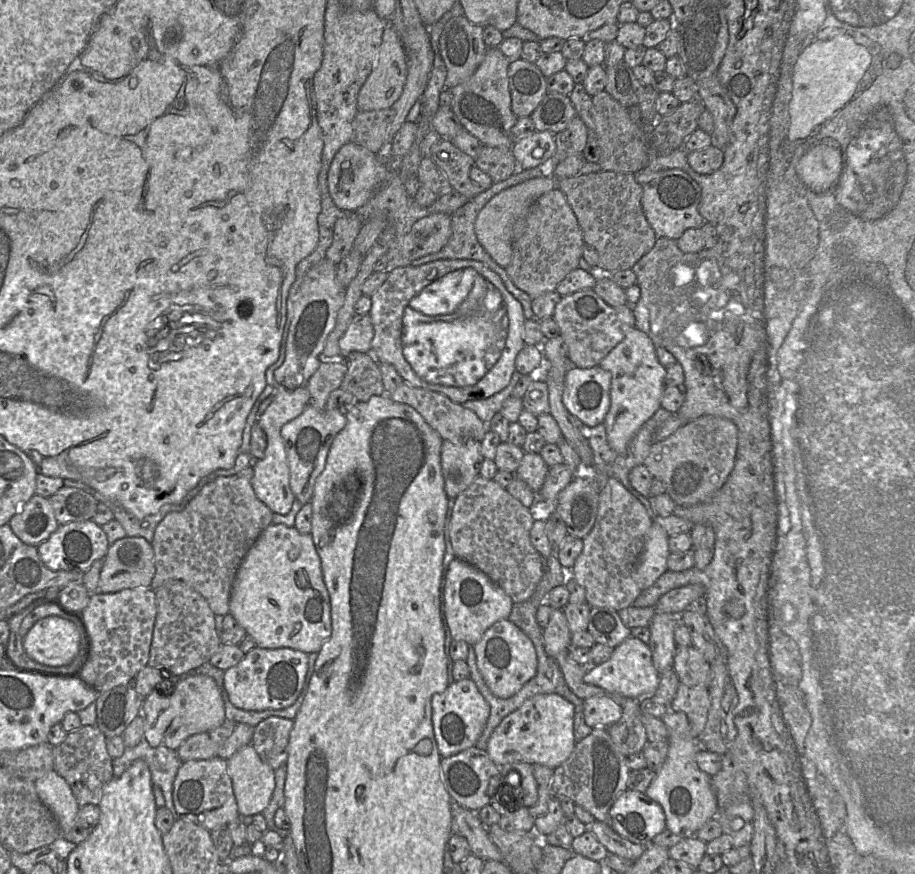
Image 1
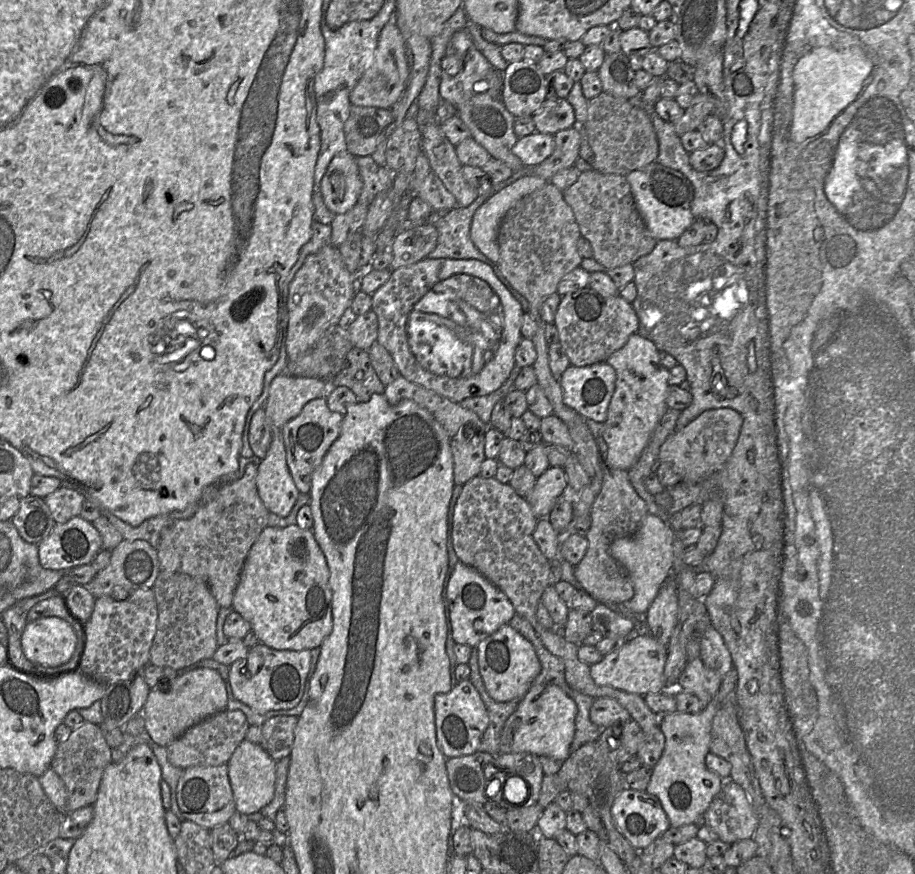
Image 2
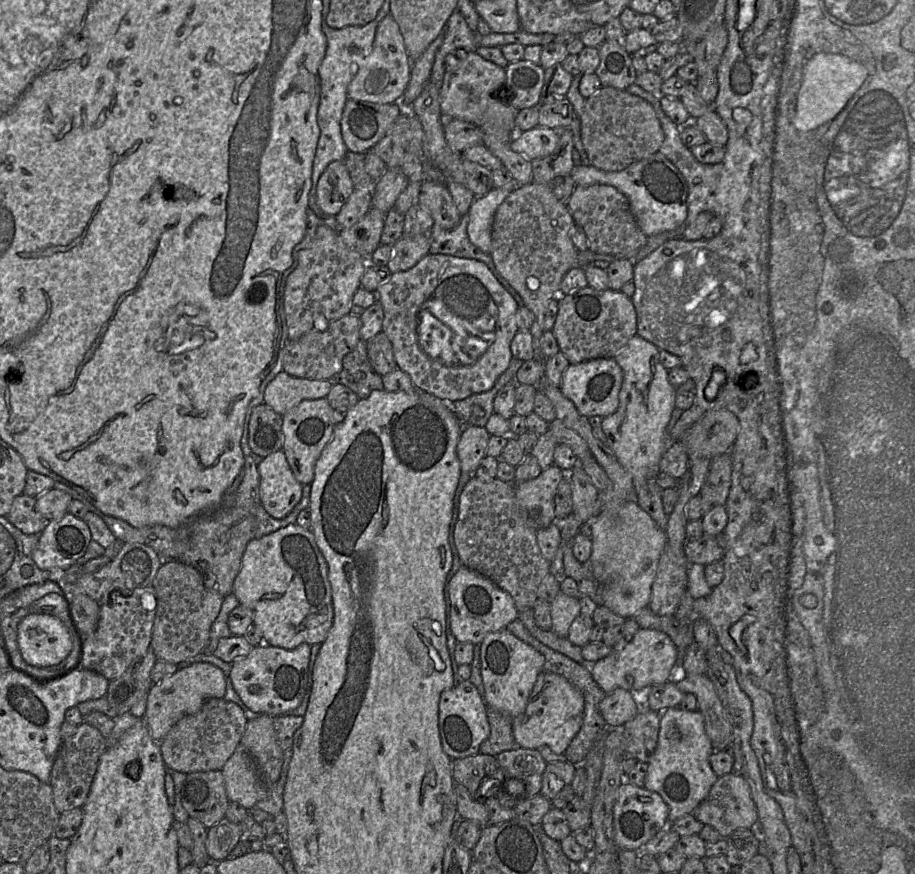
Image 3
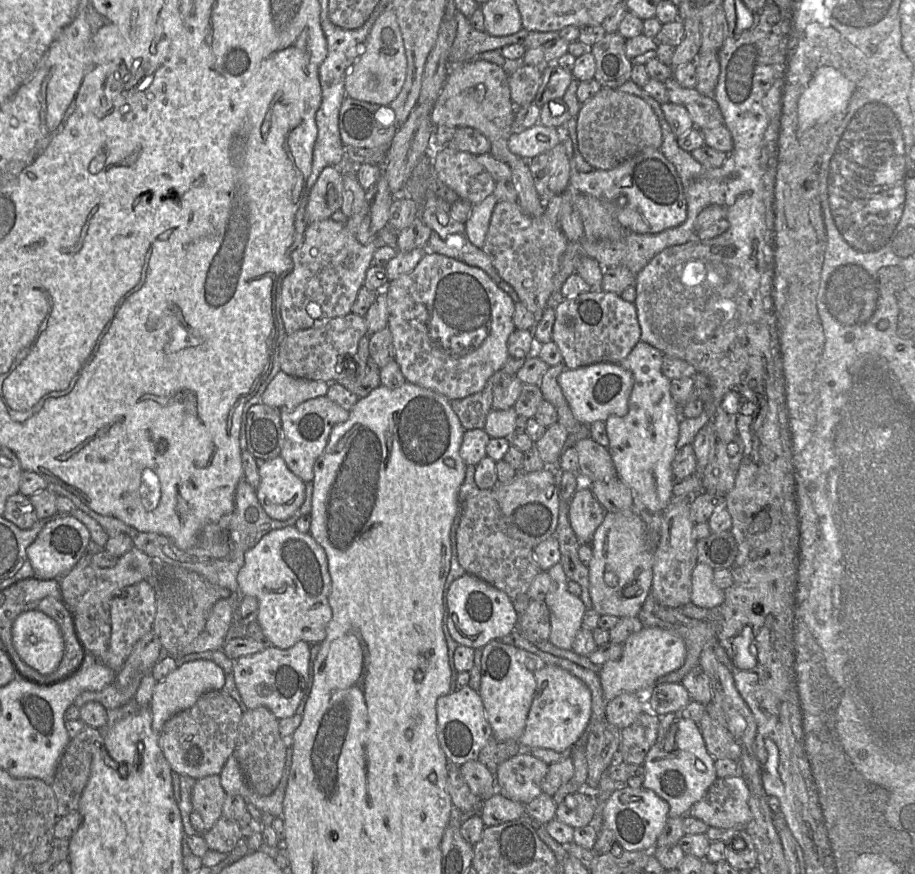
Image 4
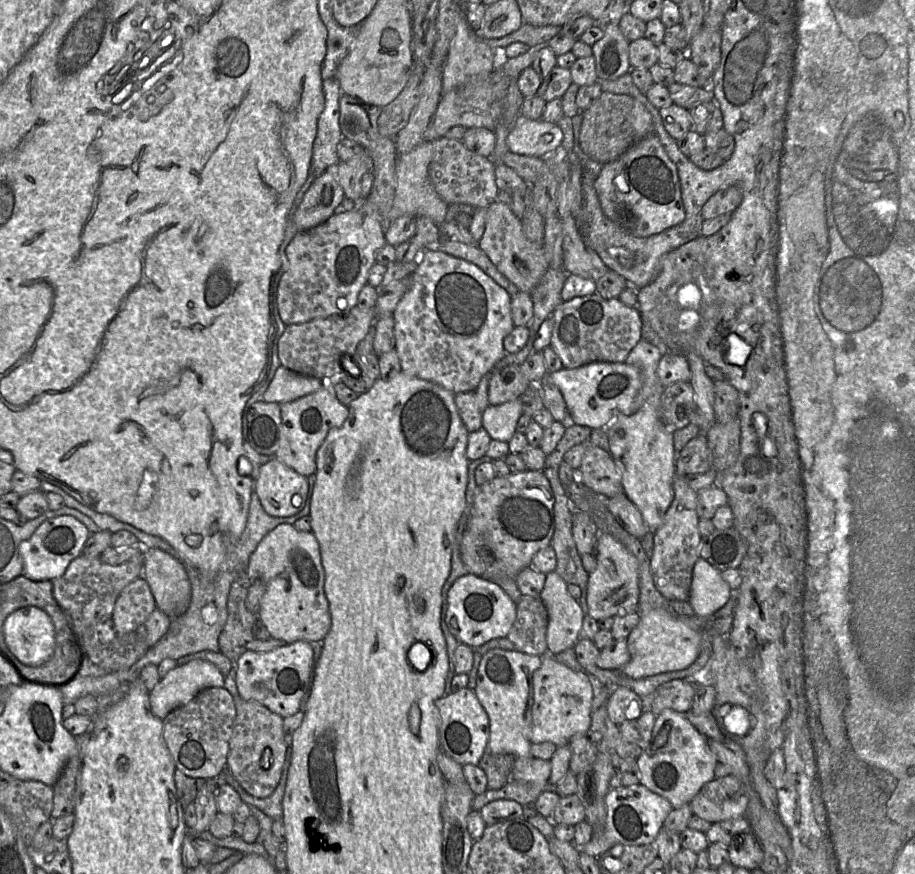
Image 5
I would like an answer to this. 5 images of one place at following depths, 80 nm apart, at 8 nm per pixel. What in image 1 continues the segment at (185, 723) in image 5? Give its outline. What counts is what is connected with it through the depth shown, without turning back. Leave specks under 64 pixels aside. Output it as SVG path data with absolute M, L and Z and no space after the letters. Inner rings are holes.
M225 720L214 730L190 736L176 750L180 760L184 763L218 757L219 749L233 733L236 724L238 723Z

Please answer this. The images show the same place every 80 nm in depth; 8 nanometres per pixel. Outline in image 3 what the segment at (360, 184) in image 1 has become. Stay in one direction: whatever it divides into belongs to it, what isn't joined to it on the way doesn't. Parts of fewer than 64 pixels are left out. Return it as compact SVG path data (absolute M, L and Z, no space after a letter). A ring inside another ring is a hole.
M331 162L320 176L316 188L316 201L322 214L334 217L347 202L354 188L344 162Z

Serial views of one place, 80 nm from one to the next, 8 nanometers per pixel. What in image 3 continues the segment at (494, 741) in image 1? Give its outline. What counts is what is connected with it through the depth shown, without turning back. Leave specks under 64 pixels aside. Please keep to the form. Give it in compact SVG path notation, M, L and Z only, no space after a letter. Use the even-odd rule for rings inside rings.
M543 670L530 693L525 711L512 718L512 733L518 747L538 750L549 747L555 754L564 754L579 732L584 714L582 693L565 677Z

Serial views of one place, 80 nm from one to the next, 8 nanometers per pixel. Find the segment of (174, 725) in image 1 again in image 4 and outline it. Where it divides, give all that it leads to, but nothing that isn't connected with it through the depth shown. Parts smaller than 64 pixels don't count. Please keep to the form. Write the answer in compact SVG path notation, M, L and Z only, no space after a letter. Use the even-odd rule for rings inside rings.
M195 660L176 668L165 679L157 682L153 689L149 705L152 730L160 734L164 724L172 716L191 708L202 694L213 690L221 690L224 684L224 671L212 661Z

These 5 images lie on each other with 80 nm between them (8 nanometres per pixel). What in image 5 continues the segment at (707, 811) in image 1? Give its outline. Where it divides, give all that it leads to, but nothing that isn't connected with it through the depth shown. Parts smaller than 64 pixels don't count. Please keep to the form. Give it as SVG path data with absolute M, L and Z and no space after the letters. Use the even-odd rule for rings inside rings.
M665 709L656 715L649 743L636 760L640 771L639 783L667 799L673 808L690 803L702 786L715 778L714 769L718 762L709 747L709 741L688 720L686 713L671 709Z

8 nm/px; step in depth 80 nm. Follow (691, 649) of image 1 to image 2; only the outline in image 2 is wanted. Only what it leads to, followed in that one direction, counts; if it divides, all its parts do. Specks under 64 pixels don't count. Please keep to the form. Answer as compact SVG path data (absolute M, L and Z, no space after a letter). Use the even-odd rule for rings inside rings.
M701 658L687 661L677 682L677 689L696 695L704 704L715 699L722 676L708 668Z

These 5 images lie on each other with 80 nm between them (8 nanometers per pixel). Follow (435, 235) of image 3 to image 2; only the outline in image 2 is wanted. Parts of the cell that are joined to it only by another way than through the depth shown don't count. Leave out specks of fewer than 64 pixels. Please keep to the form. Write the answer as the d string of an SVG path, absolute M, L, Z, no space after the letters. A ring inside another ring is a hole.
M523 168L521 171L514 172L512 177L510 177L507 181L504 183L501 183L497 186L493 186L492 192L485 194L485 195L479 195L478 198L469 206L467 207L456 207L452 209L451 211L448 211L446 213L432 213L432 221L438 231L438 241L436 248L428 254L428 258L430 259L439 259L439 258L449 258L449 259L476 259L481 262L484 262L488 265L490 265L495 273L495 275L498 277L498 279L506 286L506 288L509 290L509 292L513 295L513 297L520 303L522 306L522 309L524 312L528 312L529 304L526 298L524 298L518 291L516 291L513 286L510 284L510 282L505 278L505 276L501 273L499 266L491 261L486 255L484 255L472 242L470 237L470 228L473 216L476 212L476 210L485 203L493 194L494 192L498 192L504 187L506 187L509 184L514 183L521 177L527 175L527 174L533 174L533 169L530 168Z

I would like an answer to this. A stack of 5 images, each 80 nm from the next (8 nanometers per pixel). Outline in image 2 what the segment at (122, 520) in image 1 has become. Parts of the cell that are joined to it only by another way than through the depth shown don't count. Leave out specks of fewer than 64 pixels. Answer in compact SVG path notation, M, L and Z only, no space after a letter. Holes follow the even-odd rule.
M197 505L190 506L183 511L174 511L166 515L152 517L138 527L127 524L107 510L101 510L101 514L108 519L111 525L122 535L124 540L145 540L154 549L157 549L160 542L160 534L163 529L171 526L177 520L192 517L196 511Z

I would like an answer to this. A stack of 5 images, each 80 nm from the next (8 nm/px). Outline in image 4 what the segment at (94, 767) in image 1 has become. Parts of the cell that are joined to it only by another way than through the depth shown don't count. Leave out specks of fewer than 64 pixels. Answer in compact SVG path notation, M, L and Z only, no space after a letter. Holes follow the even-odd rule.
M90 726L84 727L70 740L51 784L57 803L57 818L78 811L81 795L90 776L93 754L101 747L99 730Z

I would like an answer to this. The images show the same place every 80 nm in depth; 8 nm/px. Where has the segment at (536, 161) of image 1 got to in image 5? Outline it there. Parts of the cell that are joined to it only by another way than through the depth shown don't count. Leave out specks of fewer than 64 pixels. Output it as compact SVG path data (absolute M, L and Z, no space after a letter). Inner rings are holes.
M522 116L507 137L511 152L538 158L551 157L557 153L562 141L563 132L557 124Z

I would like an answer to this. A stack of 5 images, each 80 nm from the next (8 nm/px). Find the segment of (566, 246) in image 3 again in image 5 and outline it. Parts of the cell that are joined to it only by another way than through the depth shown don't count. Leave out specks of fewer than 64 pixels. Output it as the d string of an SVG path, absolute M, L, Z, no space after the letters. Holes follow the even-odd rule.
M499 200L487 207L485 231L478 246L496 268L522 292L531 293L550 268L544 244L530 241L524 234L521 218L514 214L508 204Z

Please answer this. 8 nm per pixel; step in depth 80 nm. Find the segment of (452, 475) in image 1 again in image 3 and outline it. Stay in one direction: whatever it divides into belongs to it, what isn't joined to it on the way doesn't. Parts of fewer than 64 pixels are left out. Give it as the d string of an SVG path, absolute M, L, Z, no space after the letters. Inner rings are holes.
M464 425L456 447L461 472L474 474L482 459L491 435L484 427Z

